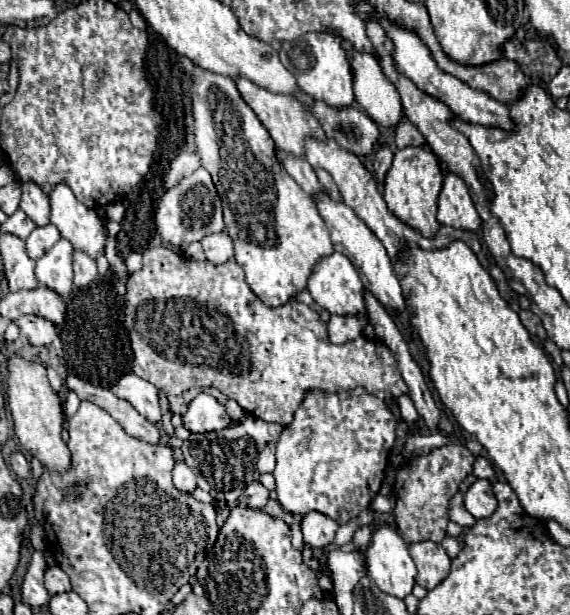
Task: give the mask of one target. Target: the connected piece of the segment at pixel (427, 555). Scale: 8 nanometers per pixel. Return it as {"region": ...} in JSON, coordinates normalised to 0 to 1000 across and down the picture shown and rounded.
{"region":[[[758,878],[719,885],[719,904],[733,924],[730,946],[747,959],[765,956],[789,930],[789,907],[775,885],[765,885]]]}

